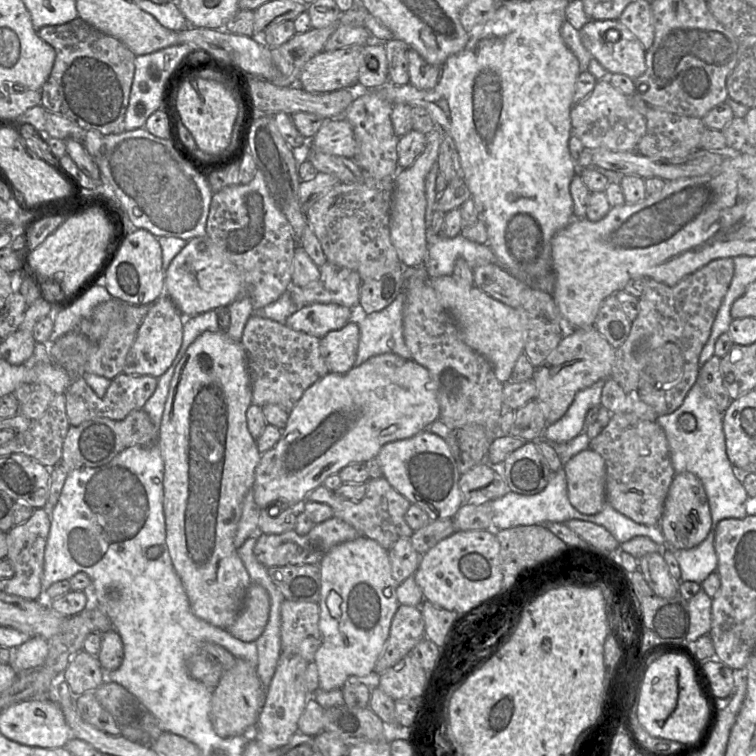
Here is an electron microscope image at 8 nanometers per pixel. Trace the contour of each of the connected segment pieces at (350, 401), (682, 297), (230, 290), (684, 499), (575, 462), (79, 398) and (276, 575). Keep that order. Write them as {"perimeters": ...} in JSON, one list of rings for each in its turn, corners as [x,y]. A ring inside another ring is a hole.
{"perimeters":[[[[385,353],[369,358],[360,366],[354,365],[354,367],[346,373],[329,372],[304,391],[302,397],[289,412],[288,421],[284,429],[281,430],[282,432],[279,441],[274,447],[262,453],[260,462],[255,470],[255,481],[252,487],[254,501],[260,510],[267,508],[270,504],[277,504],[269,510],[269,513],[272,516],[276,516],[280,512],[280,509],[276,508],[277,506],[300,507],[306,500],[308,493],[323,485],[323,482],[330,475],[337,474],[341,469],[352,463],[365,463],[366,461],[375,458],[382,446],[389,442],[410,438],[423,430],[428,429],[434,421],[439,419],[439,414],[440,407],[436,394],[432,389],[430,374],[424,366],[412,359],[404,359],[393,353]]],[[[732,258],[712,260],[697,271],[669,286],[649,279],[639,297],[639,312],[632,321],[631,331],[626,341],[616,350],[612,369],[613,378],[625,393],[637,397],[651,406],[658,416],[670,414],[681,406],[699,374],[699,357],[710,334],[721,302],[727,293],[734,274]],[[666,343],[674,343],[684,357],[681,377],[673,385],[652,387],[643,379],[648,355]]],[[[207,235],[196,237],[172,260],[165,272],[165,293],[184,317],[193,317],[219,307],[228,307],[246,295],[246,282],[242,272],[229,259],[227,253]]],[[[691,472],[675,474],[669,487],[658,527],[666,545],[674,549],[691,549],[707,537],[712,518],[708,498],[701,480]]],[[[588,448],[574,455],[563,467],[571,505],[582,514],[599,513],[606,502],[603,457]]],[[[121,373],[111,380],[105,395],[99,397],[86,384],[83,377],[72,379],[65,391],[65,407],[70,425],[77,426],[84,421],[104,417],[111,420],[121,420],[130,412],[142,409],[154,393],[158,379],[146,375],[128,375]]],[[[320,564],[287,565],[267,568],[269,577],[285,599],[318,603]]]]}

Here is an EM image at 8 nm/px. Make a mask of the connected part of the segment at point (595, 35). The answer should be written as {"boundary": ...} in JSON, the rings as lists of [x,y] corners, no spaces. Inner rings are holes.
{"boundary":[[[590,20],[579,30],[581,42],[609,74],[624,74],[632,81],[646,70],[646,51],[639,39],[618,20]]]}

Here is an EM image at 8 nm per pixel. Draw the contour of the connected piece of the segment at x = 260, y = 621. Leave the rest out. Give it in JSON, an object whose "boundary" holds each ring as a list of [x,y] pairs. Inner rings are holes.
{"boundary":[[[251,583],[238,616],[227,630],[241,641],[256,641],[265,629],[269,613],[270,597],[267,590],[257,583]]]}

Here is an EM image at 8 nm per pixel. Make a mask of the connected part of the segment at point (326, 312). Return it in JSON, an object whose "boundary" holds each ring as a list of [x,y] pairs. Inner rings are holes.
{"boundary":[[[313,303],[299,308],[288,317],[285,325],[321,339],[330,331],[341,329],[356,317],[357,311],[345,306]]]}

